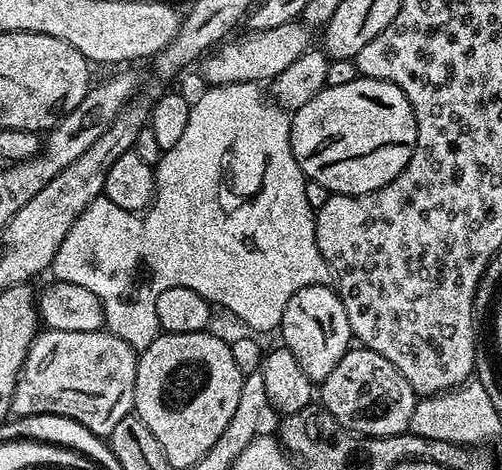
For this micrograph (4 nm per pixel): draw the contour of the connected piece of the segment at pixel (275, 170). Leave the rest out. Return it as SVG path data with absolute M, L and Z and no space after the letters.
M236 82L224 84L223 86L207 85L206 91L197 99L193 99L190 111L188 112L188 125L180 140L172 148L161 151L161 158L154 166L154 196L149 206L141 213L116 208L112 200L104 196L96 197L92 204L80 212L80 216L72 224L72 228L54 257L52 274L59 282L68 284L80 284L80 288L88 288L102 305L102 311L106 317L105 329L111 334L120 336L131 346L135 352L141 352L152 344L152 340L158 337L160 327L156 320L156 299L160 292L168 288L192 288L200 296L204 296L207 302L215 307L223 306L230 314L235 314L244 325L247 331L257 332L259 335L266 334L269 330L277 331L282 324L284 308L288 300L300 288L305 286L325 286L331 281L332 275L330 265L320 256L320 248L316 248L316 232L314 231L314 216L316 210L309 206L307 193L305 192L307 177L303 174L300 164L296 164L296 156L292 156L292 144L290 143L290 119L291 115L283 110L269 93L262 91L263 87L257 82Z

